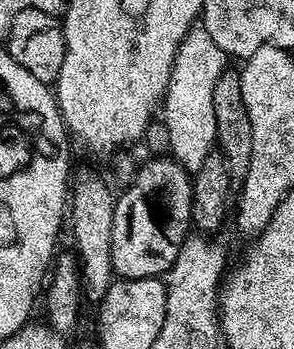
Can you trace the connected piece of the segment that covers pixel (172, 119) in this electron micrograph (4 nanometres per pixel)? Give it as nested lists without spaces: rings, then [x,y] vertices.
[[[201,25],[192,29],[177,49],[177,57],[171,70],[171,81],[167,86],[167,94],[164,95],[161,117],[163,115],[163,126],[169,133],[170,156],[189,173],[197,172],[216,144],[213,92],[228,63],[227,54],[220,49],[217,41],[213,41],[213,37],[209,37],[209,33]]]

